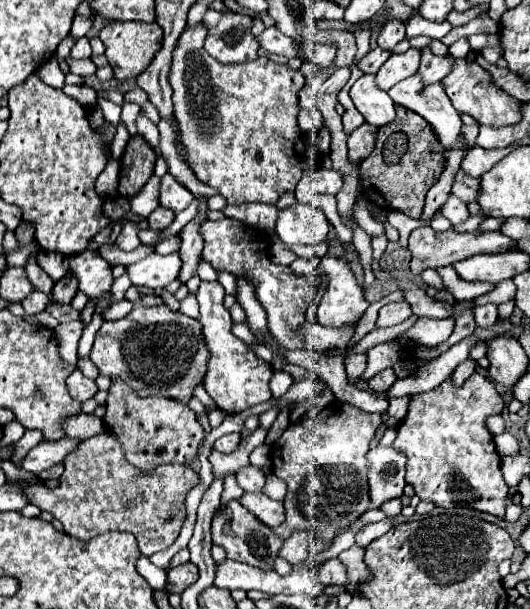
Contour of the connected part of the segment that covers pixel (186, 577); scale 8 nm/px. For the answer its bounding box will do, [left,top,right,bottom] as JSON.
[168,563,198,593]

